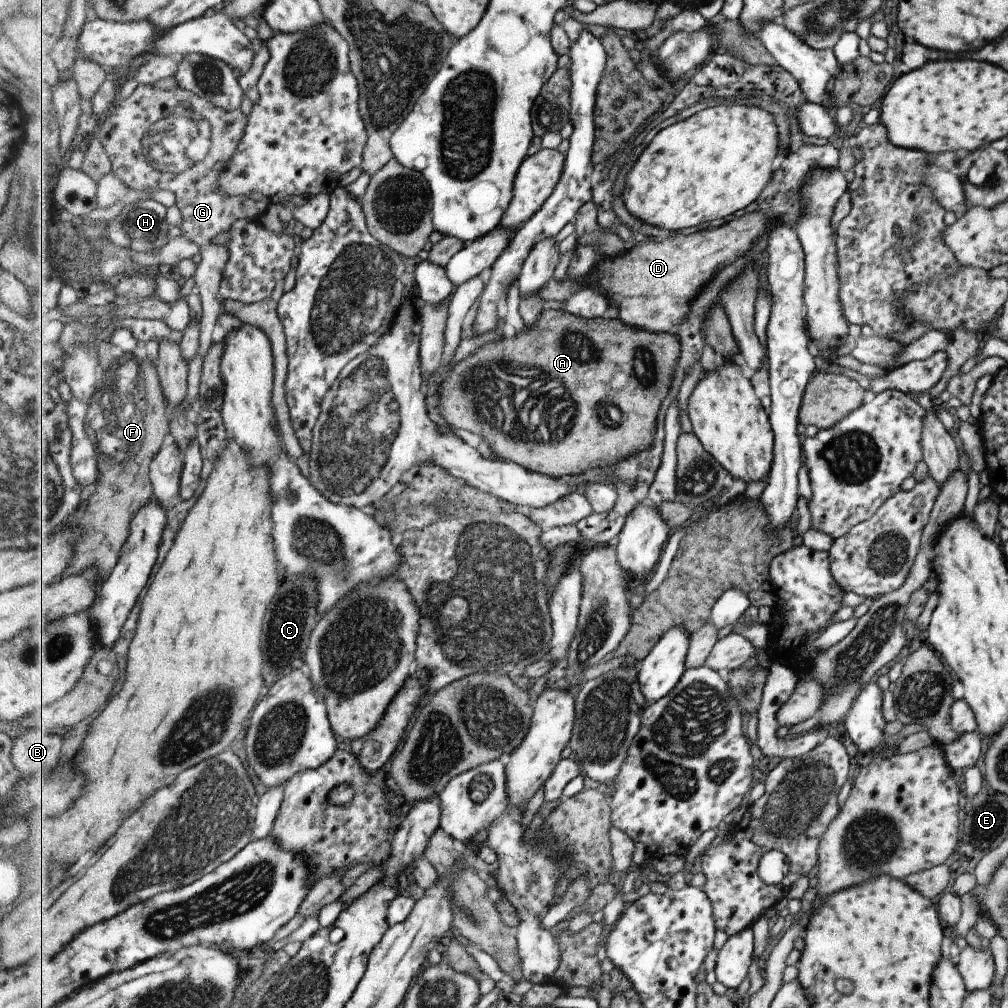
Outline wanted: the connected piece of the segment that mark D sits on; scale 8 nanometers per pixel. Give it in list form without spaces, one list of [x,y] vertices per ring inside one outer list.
[[[757,211],[747,213],[742,217],[735,218],[713,230],[702,230],[690,235],[676,235],[664,241],[643,240],[631,247],[626,254],[605,259],[598,264],[588,275],[574,279],[565,276],[562,280],[549,279],[539,290],[538,298],[547,302],[548,305],[561,306],[566,303],[575,293],[582,288],[591,287],[604,293],[609,299],[611,306],[618,311],[618,319],[625,324],[634,325],[640,329],[647,329],[654,333],[671,332],[671,328],[680,324],[689,314],[690,306],[694,298],[711,282],[711,279],[727,264],[731,264],[741,254],[749,252],[757,238],[768,232],[765,229],[767,212]]]

